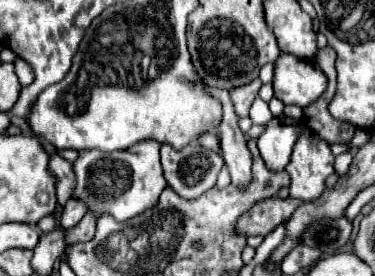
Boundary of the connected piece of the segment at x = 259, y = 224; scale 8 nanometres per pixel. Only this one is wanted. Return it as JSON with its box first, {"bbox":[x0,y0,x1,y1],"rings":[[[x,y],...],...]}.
{"bbox":[240,196,300,236],"rings":[[[270,196],[270,198],[258,200],[248,210],[248,214],[244,214],[244,218],[240,218],[240,230],[244,230],[244,234],[248,234],[248,236],[252,236],[252,234],[266,236],[276,226],[286,222],[292,216],[292,212],[298,208],[298,204],[300,204],[300,200],[294,200],[290,196],[288,198]]]}

